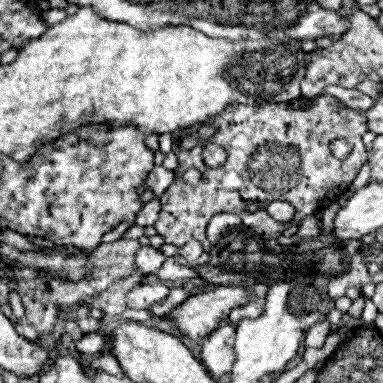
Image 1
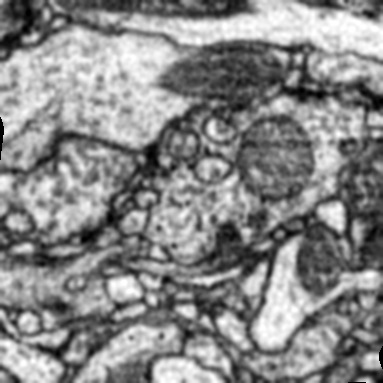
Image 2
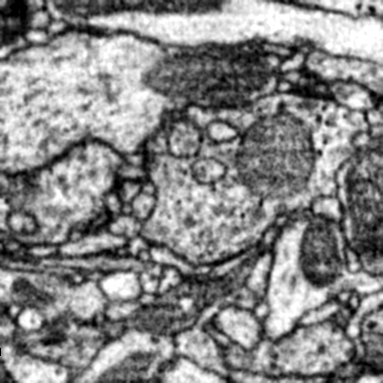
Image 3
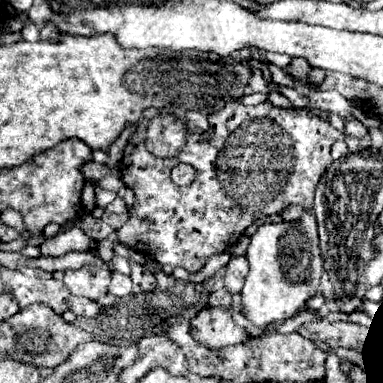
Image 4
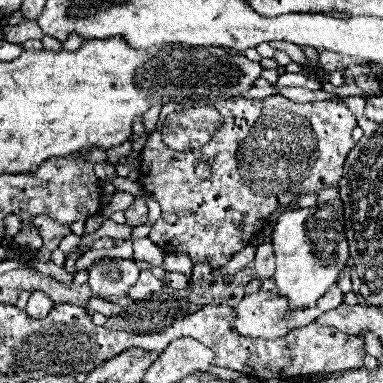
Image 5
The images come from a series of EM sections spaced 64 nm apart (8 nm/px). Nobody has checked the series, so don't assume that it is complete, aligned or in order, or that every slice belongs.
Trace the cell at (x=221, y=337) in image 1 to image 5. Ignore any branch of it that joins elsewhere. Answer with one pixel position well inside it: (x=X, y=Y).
(x=262, y=315)

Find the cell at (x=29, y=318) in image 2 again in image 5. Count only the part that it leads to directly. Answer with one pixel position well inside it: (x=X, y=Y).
(x=39, y=305)

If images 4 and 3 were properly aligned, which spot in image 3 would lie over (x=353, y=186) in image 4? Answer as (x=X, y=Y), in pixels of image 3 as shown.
(x=375, y=172)

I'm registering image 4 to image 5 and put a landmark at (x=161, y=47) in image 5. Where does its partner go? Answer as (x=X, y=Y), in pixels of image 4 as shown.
(x=146, y=49)

